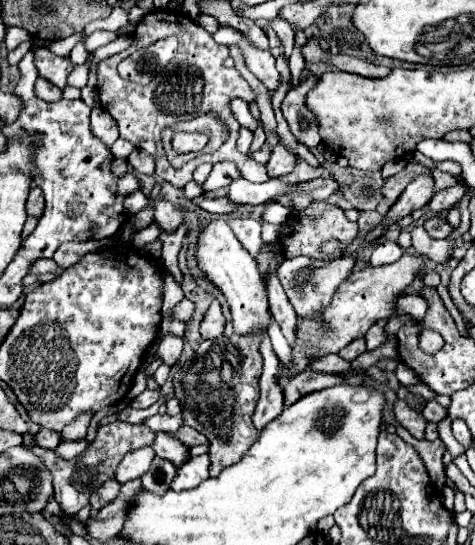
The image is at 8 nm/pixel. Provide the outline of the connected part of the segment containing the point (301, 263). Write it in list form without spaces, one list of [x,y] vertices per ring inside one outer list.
[[[344,254],[342,258],[338,260],[332,260],[328,264],[320,264],[316,260],[310,260],[310,258],[304,258],[304,256],[298,256],[298,258],[292,258],[292,260],[284,260],[278,268],[278,280],[290,300],[290,304],[294,306],[296,314],[300,318],[308,316],[308,318],[316,318],[320,320],[320,312],[330,304],[332,300],[332,294],[336,292],[338,284],[344,282],[348,278],[348,274],[352,272],[356,264],[356,258],[354,256],[348,256]]]

